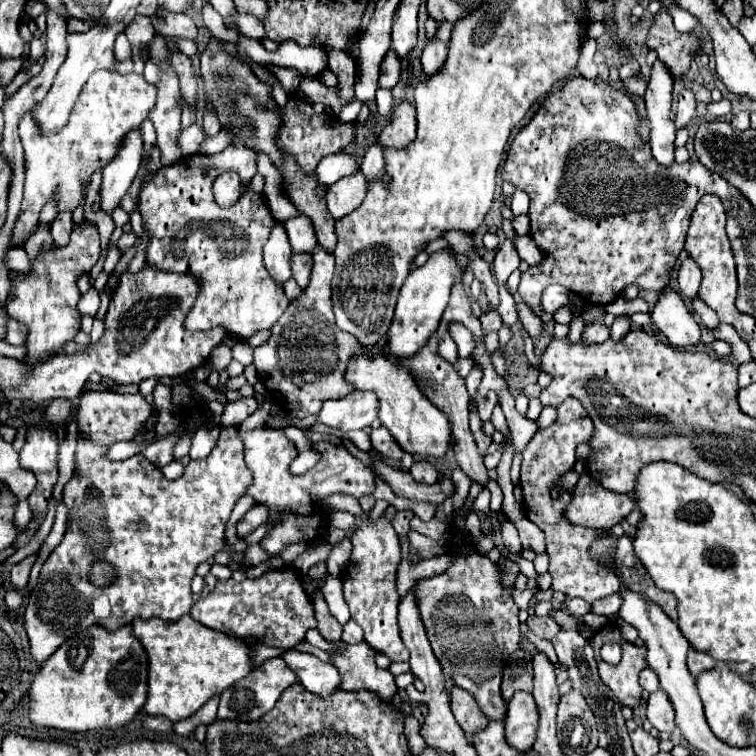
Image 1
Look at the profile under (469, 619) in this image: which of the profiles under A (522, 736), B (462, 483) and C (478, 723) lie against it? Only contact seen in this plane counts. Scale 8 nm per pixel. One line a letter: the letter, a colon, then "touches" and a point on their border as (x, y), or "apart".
A: touches (505, 711)
B: apart
C: touches (475, 699)

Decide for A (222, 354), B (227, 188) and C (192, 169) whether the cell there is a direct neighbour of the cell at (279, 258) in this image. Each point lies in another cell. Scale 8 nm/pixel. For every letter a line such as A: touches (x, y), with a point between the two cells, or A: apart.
A: apart
B: apart
C: touches (263, 260)

